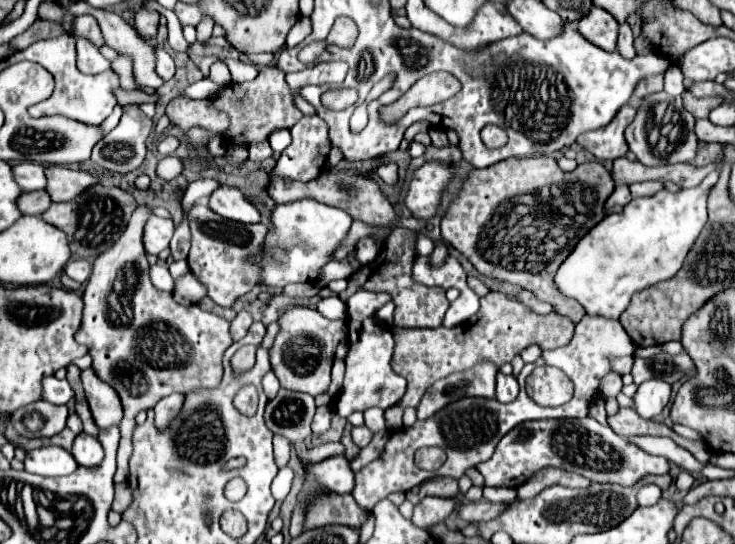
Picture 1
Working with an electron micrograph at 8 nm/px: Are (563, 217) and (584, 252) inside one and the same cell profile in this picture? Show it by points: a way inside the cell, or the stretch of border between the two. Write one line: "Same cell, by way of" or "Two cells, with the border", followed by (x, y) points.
Two cells, with the border (561, 267), (567, 256), (574, 252), (579, 240), (582, 240), (583, 236), (586, 236), (591, 231), (591, 228), (594, 228), (599, 223)

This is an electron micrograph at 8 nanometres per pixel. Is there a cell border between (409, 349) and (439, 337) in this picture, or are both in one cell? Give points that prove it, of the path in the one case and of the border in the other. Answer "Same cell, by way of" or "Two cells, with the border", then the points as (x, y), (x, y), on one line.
Same cell, by way of (424, 346)

